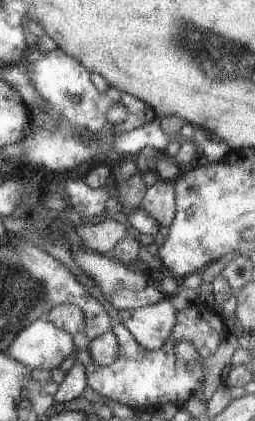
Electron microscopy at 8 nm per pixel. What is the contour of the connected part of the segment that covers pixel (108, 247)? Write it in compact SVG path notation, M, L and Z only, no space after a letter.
M109 217L97 224L86 222L77 226L76 230L86 250L105 255L129 236L128 226L124 222Z

